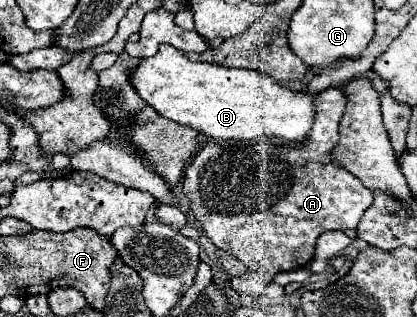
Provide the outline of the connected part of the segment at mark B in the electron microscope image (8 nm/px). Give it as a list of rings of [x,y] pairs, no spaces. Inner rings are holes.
[[[160,45],[158,55],[142,61],[138,71],[134,71],[134,87],[160,115],[190,125],[216,141],[240,141],[268,135],[288,143],[302,143],[308,135],[316,115],[316,95],[294,91],[254,69],[188,63],[188,71],[184,71],[186,57],[172,45]]]

